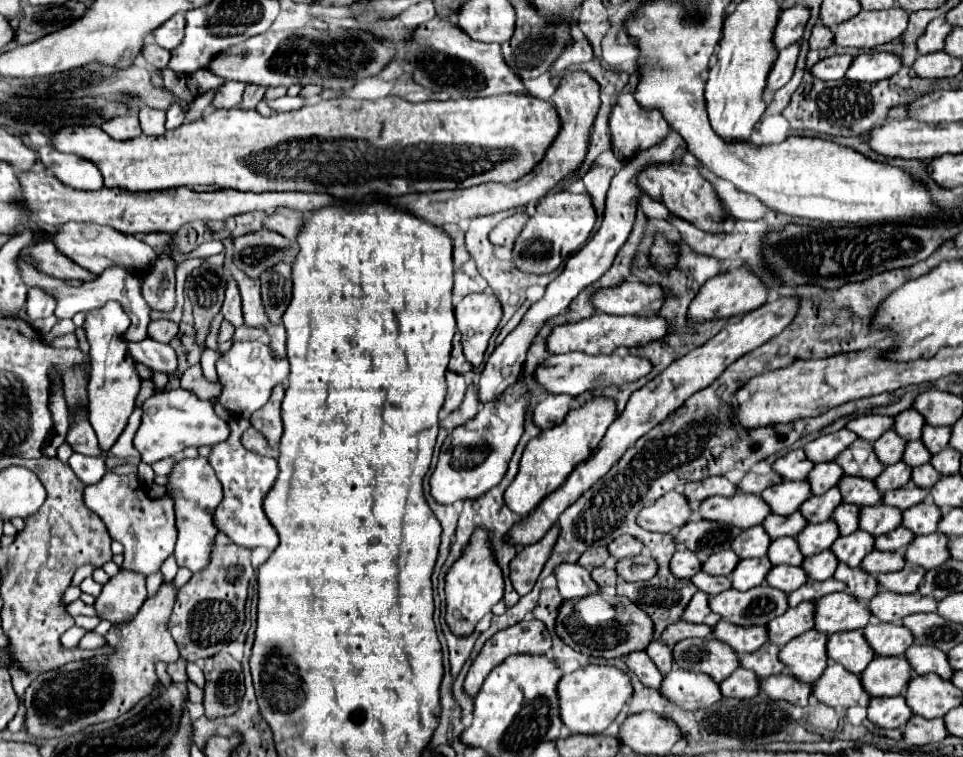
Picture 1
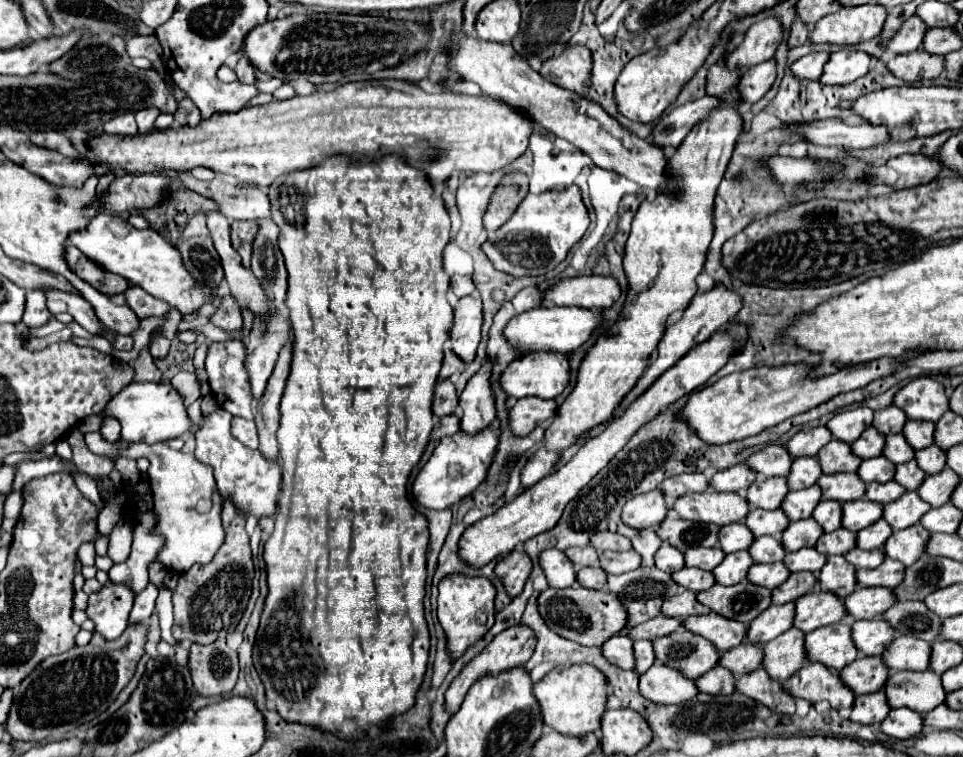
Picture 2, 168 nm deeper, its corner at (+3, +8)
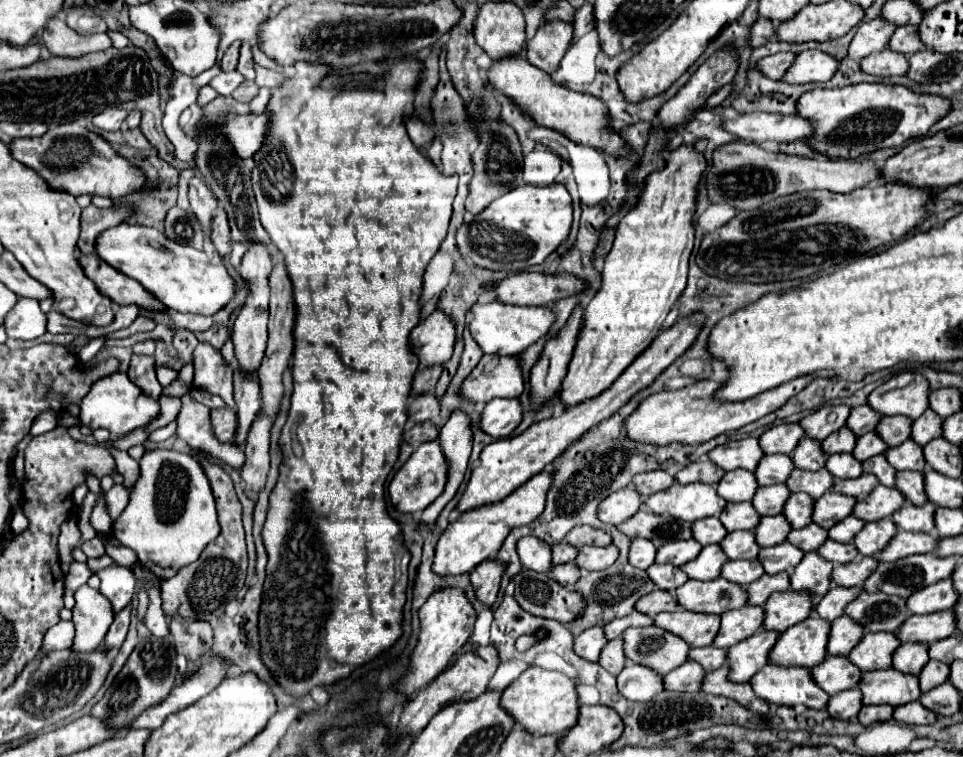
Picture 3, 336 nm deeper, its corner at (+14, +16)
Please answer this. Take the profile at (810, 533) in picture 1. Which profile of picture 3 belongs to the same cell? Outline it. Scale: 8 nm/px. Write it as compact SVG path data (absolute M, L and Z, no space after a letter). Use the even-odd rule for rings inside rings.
M762 516L760 526L756 526L754 530L754 536L756 536L756 544L764 548L784 542L788 532L790 532L790 524L784 520L784 516Z

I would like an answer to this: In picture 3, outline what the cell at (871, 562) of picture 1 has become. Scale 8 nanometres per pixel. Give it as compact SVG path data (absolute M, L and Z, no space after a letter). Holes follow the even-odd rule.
M826 540L816 552L818 552L824 560L834 562L834 564L846 564L846 562L852 562L852 560L856 558L856 554L858 554L852 542L840 544L840 542L834 542L834 540Z

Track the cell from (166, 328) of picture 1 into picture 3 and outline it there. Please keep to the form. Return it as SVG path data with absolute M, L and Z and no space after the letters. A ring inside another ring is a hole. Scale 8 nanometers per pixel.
M134 354L126 374L132 380L132 384L136 384L146 396L152 396L152 398L160 396L162 386L156 380L156 374L154 374L154 358L150 358L150 356L136 356Z

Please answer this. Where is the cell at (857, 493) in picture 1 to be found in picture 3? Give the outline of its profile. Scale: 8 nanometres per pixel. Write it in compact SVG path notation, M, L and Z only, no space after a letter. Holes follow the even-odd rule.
M794 470L788 480L786 480L786 486L790 492L806 492L810 494L814 500L820 498L824 492L828 492L834 484L834 478L822 470L818 472L808 472L808 470Z

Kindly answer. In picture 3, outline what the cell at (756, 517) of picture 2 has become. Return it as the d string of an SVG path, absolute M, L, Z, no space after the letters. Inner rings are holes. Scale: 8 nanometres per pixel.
M740 502L740 504L728 504L720 512L718 520L724 524L728 532L734 532L734 530L754 530L760 522L760 516L754 510L752 502Z

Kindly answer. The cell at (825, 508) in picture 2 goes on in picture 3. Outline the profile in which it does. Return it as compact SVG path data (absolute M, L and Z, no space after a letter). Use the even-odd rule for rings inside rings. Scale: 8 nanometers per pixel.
M804 492L790 494L784 504L782 516L786 516L786 520L788 520L788 524L792 524L792 528L804 528L806 524L812 522L810 520L812 504L814 504L814 500Z

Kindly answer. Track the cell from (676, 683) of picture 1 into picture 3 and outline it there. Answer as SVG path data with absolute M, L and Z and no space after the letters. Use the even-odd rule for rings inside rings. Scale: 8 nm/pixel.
M630 662L618 674L618 690L630 702L648 702L662 692L662 682L656 672Z

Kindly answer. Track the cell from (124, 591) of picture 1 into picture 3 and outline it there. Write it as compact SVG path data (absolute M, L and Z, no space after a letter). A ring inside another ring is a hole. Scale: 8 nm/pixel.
M82 584L76 590L76 606L74 606L74 624L76 624L76 638L74 638L74 652L92 652L98 648L114 620L112 606L106 596L98 590Z

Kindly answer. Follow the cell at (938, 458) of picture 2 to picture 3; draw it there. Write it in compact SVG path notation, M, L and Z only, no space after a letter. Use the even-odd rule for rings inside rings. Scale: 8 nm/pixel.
M906 440L904 444L896 446L896 448L888 448L888 452L884 452L884 458L888 460L890 466L894 466L896 470L912 470L912 472L922 472L926 462L924 462L924 454L922 448L912 442Z

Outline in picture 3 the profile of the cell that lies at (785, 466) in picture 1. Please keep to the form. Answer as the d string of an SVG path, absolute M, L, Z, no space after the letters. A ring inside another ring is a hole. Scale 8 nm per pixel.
M744 438L744 440L736 440L736 442L726 442L722 446L716 446L708 452L708 458L720 466L722 470L736 470L736 468L744 468L754 472L758 460L764 456L764 452L760 450L758 438Z

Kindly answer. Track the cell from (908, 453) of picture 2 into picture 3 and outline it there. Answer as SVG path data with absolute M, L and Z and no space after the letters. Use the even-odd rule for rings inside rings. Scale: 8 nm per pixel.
M868 432L868 434L864 434L864 436L860 436L856 440L856 446L852 450L852 456L856 460L862 460L864 462L864 460L868 460L868 458L872 458L876 454L882 454L886 448L888 446L876 436L876 432Z

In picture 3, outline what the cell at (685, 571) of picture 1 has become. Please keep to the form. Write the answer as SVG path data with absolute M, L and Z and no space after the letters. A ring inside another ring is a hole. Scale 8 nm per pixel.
M632 540L630 554L628 554L628 562L632 566L646 570L648 566L654 564L654 556L656 556L656 548L652 546L650 540Z

